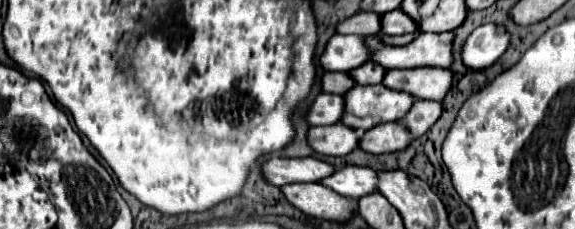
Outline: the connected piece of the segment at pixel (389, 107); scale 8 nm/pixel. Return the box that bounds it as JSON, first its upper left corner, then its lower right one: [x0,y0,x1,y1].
[341,86,413,130]

